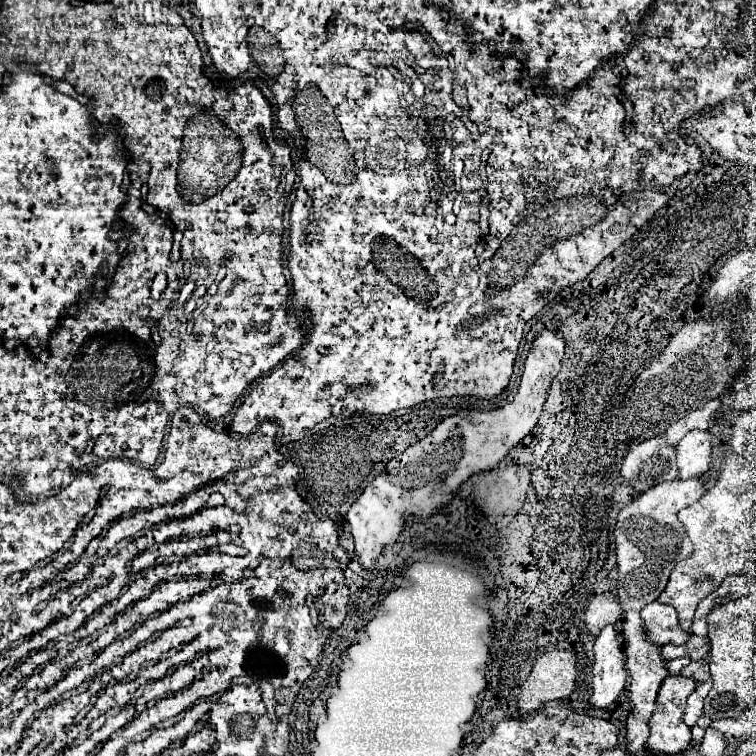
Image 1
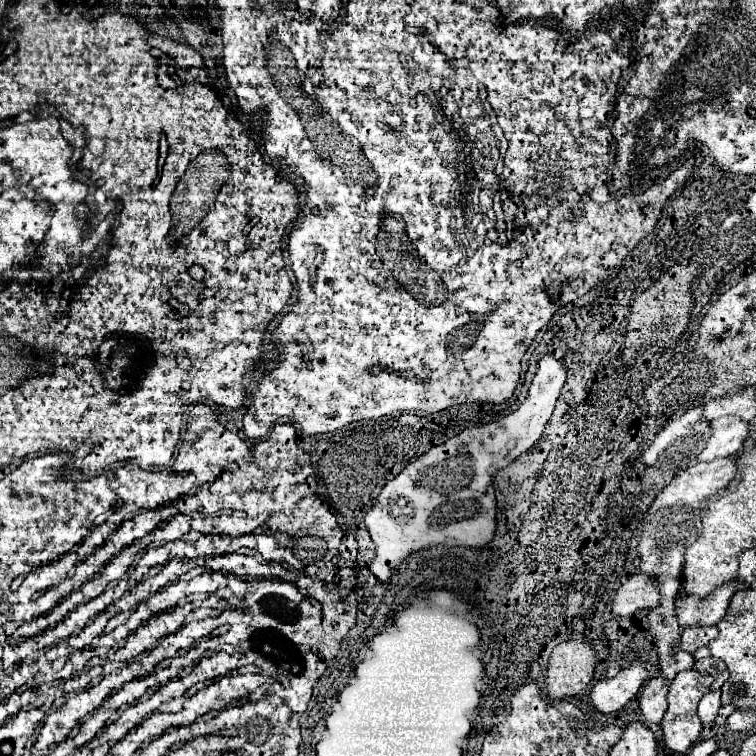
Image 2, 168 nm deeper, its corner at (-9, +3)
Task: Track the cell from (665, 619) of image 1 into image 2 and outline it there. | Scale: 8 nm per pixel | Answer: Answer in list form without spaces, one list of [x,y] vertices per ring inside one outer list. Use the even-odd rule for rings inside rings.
[[[732,580],[732,584],[724,584],[722,588],[716,588],[708,598],[698,600],[696,596],[678,596],[674,600],[676,620],[682,628],[688,626],[716,626],[718,620],[726,614],[728,602],[736,590],[740,590],[742,584]]]

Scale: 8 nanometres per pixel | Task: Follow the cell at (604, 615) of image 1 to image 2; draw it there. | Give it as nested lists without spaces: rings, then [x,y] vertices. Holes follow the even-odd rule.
[[[634,576],[612,598],[612,612],[616,616],[632,616],[636,610],[652,608],[660,604],[656,584],[648,576]]]

